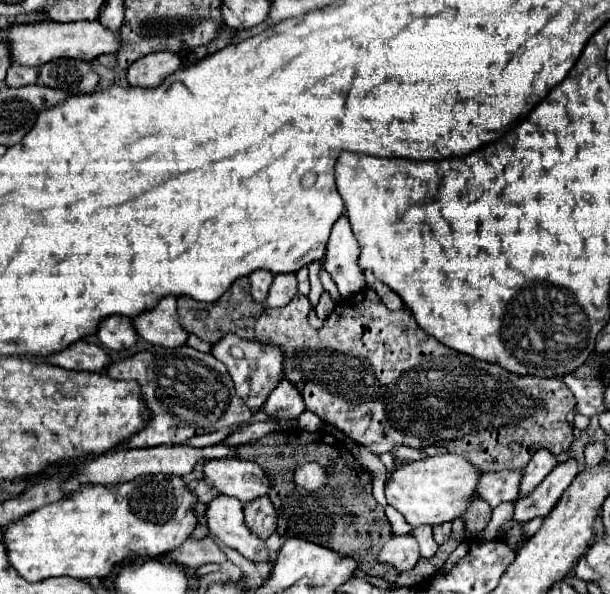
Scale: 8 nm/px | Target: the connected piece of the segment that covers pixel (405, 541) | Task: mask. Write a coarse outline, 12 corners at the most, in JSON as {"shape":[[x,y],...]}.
{"shape":[[394,535],[378,561],[398,571],[414,569],[420,547],[412,535]]}

